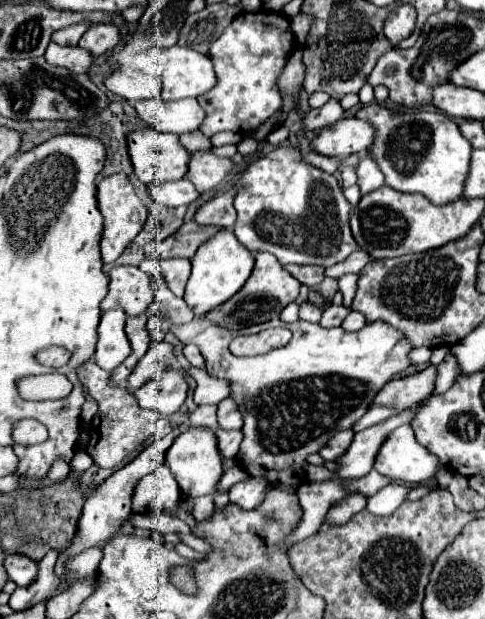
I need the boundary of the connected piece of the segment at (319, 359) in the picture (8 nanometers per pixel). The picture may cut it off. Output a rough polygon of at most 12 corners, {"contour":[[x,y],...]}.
{"contour":[[300,319],[282,349],[234,357],[238,331],[174,325],[244,415],[236,461],[296,493],[412,345]]}

